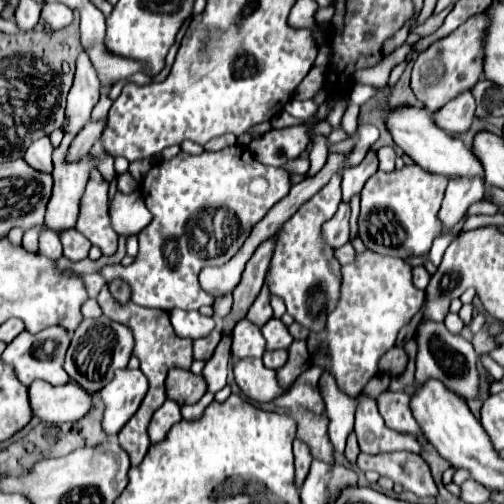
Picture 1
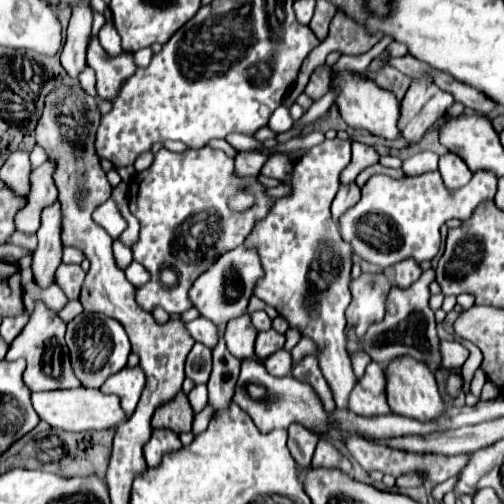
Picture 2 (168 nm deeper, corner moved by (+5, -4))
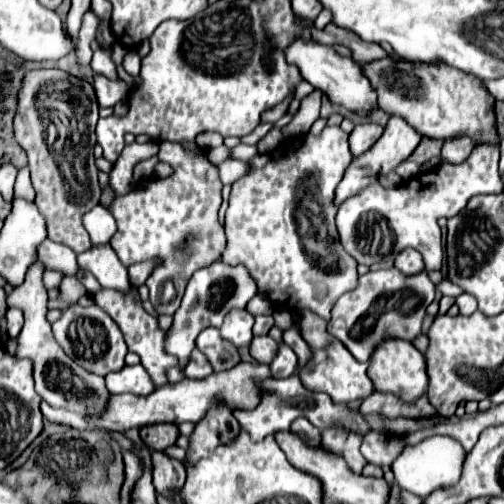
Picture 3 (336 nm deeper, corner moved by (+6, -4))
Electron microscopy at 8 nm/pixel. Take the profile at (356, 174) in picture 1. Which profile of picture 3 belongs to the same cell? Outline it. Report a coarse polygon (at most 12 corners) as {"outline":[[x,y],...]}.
{"outline":[[360,124],[350,134],[354,156],[370,150],[384,126]]}

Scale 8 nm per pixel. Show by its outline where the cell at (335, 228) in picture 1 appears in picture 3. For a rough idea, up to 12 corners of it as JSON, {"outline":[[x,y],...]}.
{"outline":[[400,116],[366,154],[352,158],[334,204],[390,174],[420,144]]}

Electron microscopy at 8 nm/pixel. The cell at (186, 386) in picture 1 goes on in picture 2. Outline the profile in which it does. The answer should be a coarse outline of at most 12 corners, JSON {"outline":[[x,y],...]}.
{"outline":[[183,390],[159,406],[153,428],[189,432],[193,408]]}

